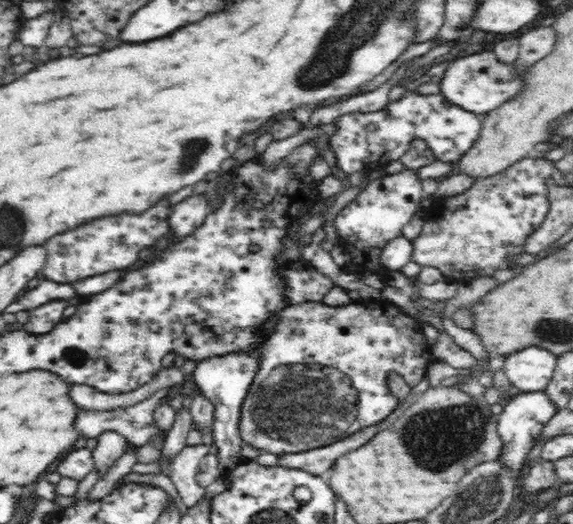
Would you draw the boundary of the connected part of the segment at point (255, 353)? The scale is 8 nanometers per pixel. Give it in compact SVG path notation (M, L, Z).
M281 312L270 316L264 323L258 324L254 328L254 344L244 351L232 351L225 355L217 355L216 358L202 359L197 362L193 372L194 380L198 386L198 392L206 396L214 405L214 422L211 424L214 437L214 444L218 447L216 453L218 457L218 471L222 476L235 467L240 460L244 459L241 454L243 443L242 432L239 430L240 418L244 400L248 390L251 389L252 382L259 374L263 360L263 349L275 333L275 326L278 325Z

